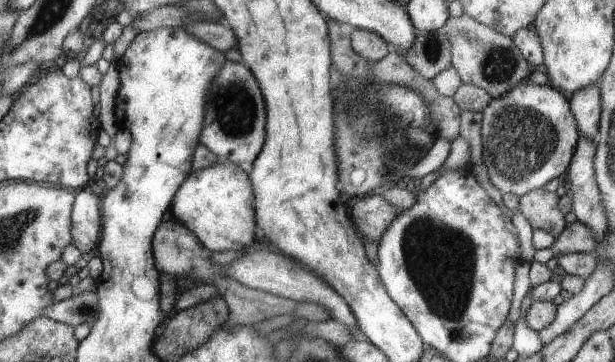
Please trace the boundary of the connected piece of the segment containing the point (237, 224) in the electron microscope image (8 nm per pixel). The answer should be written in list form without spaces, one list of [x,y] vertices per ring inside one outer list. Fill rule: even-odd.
[[[218,158],[214,165],[199,170],[193,170],[181,189],[178,191],[173,208],[171,209],[173,219],[182,222],[188,229],[192,230],[211,251],[244,251],[254,245],[257,226],[255,213],[255,193],[249,174],[242,166]]]

